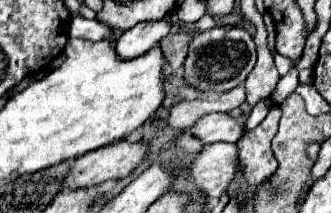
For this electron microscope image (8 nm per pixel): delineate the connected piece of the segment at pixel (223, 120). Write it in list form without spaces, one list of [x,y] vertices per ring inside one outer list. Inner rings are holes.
[[[209,113],[191,127],[191,133],[203,143],[217,143],[217,141],[237,143],[245,131],[247,129],[237,125],[237,121],[227,113]]]

